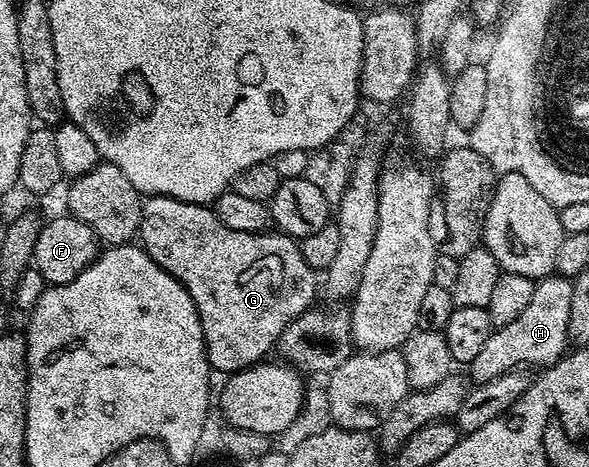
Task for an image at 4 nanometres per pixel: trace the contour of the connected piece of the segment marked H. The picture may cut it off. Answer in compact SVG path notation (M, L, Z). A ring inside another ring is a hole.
M550 274L540 279L533 289L533 301L509 325L501 325L492 331L488 343L473 357L469 365L470 378L476 384L489 383L514 367L546 369L569 351L569 305L573 301L573 282L563 276Z

